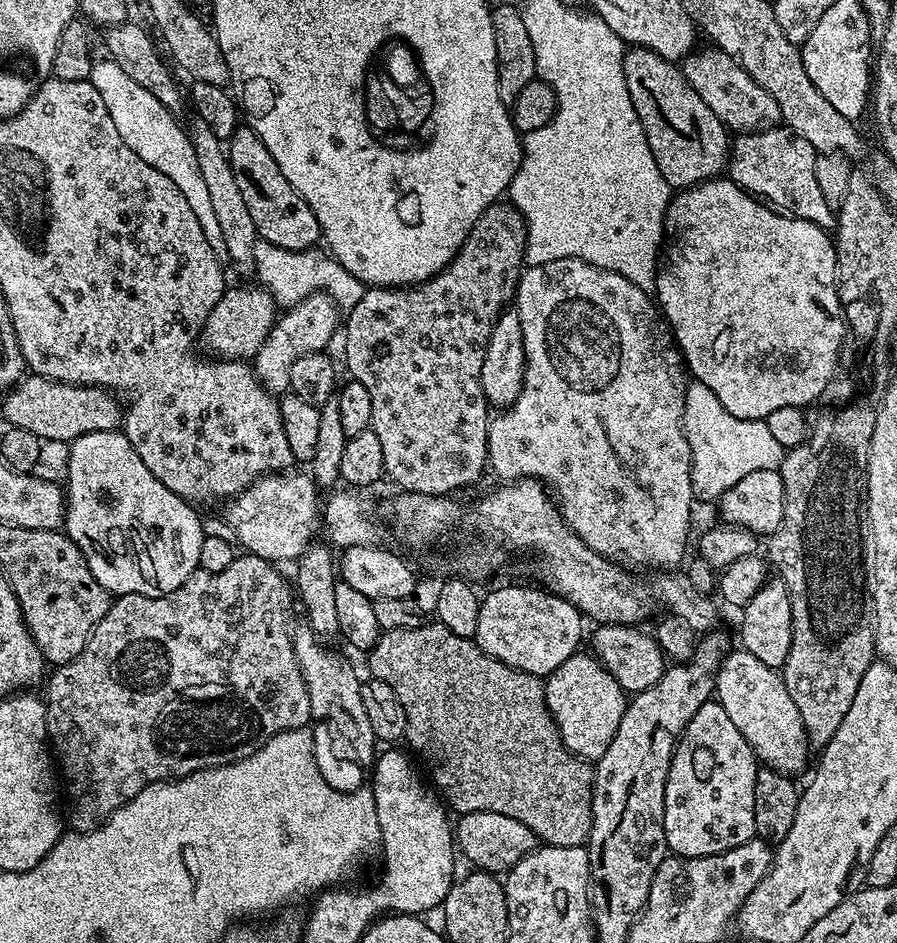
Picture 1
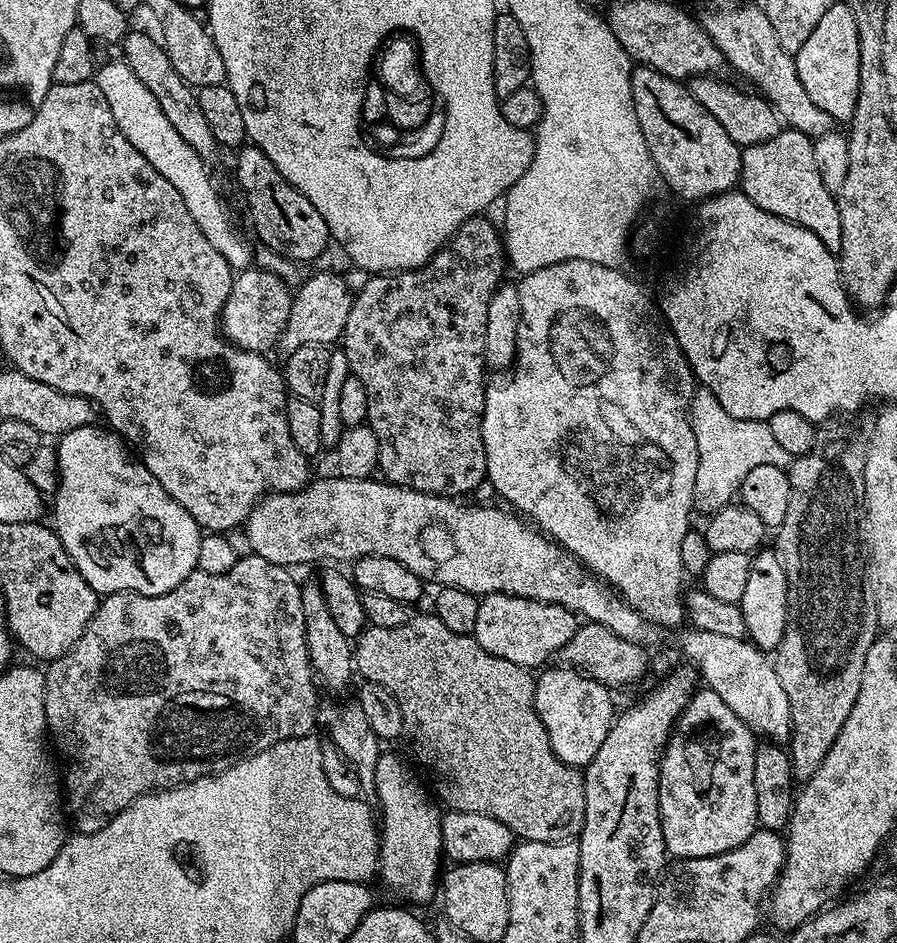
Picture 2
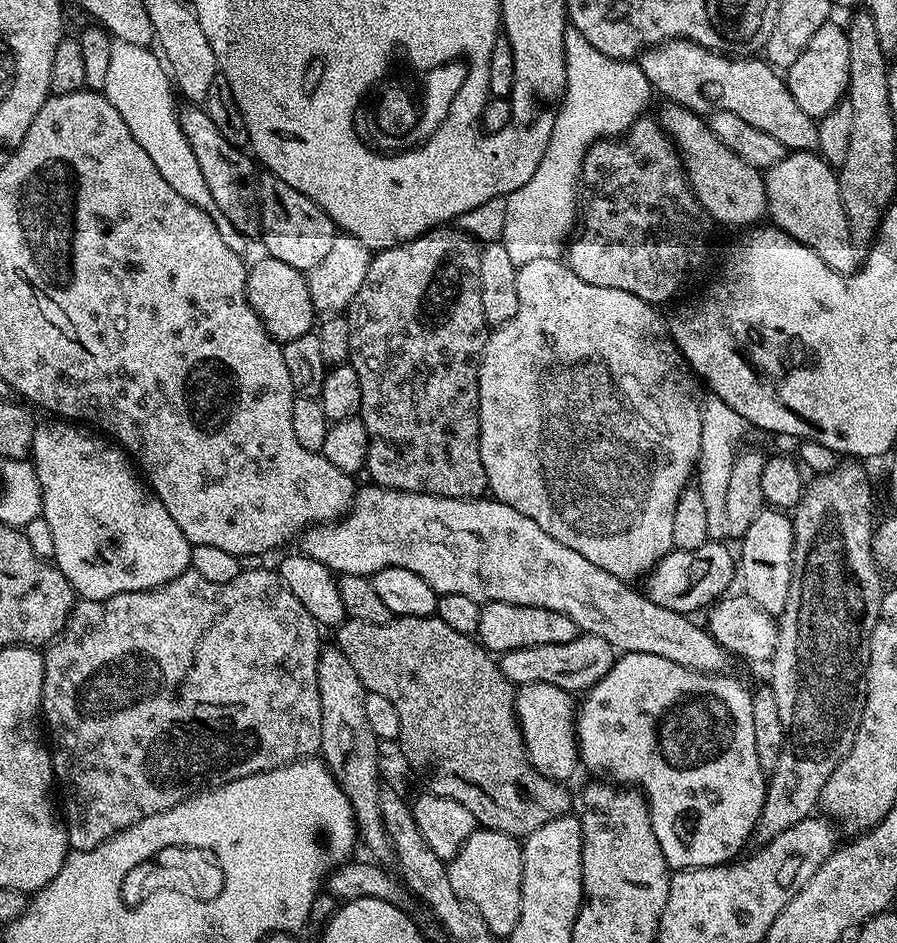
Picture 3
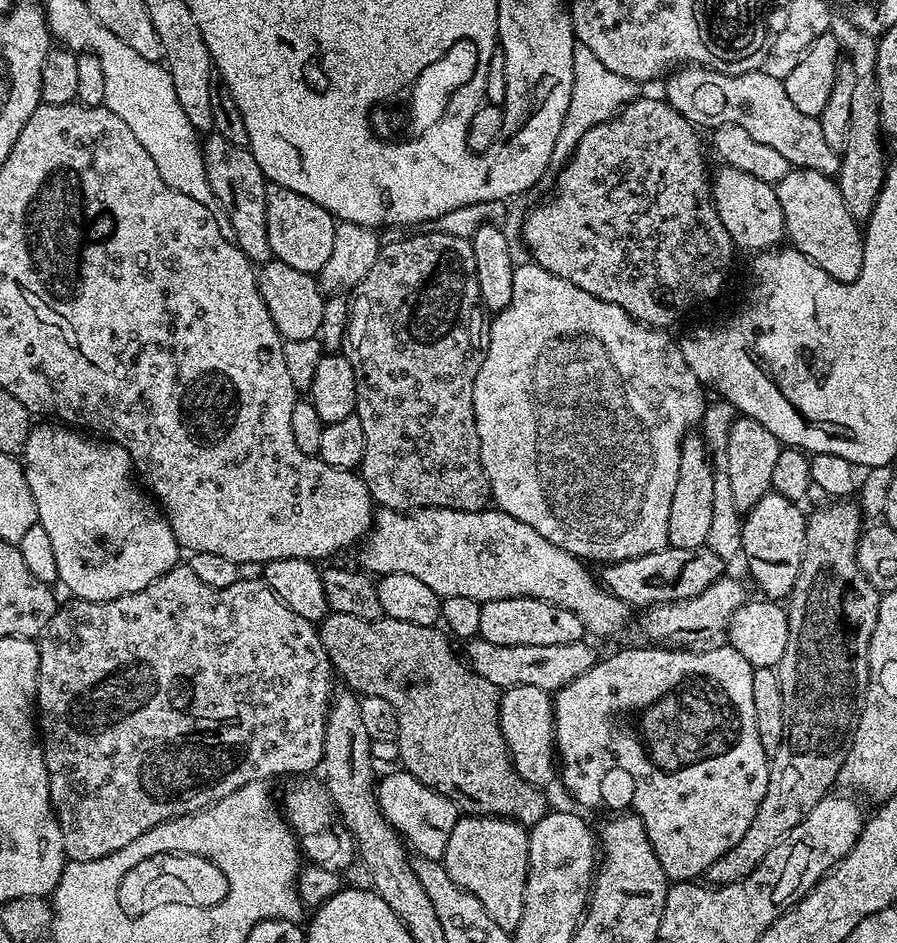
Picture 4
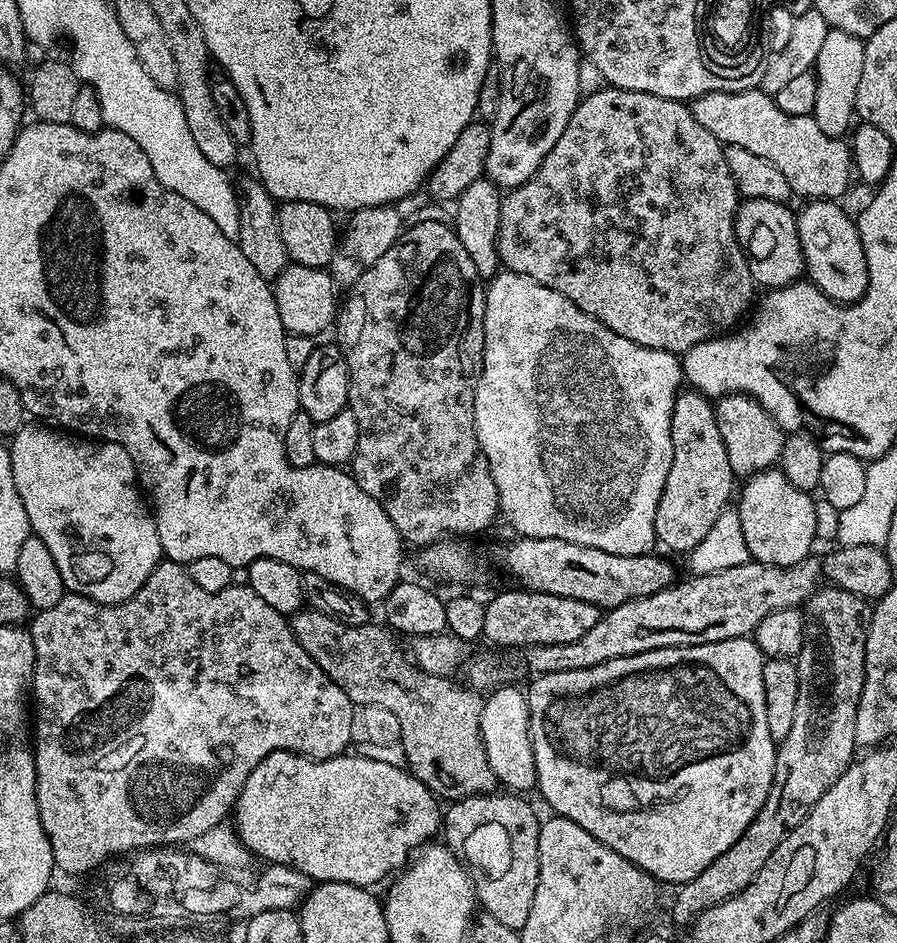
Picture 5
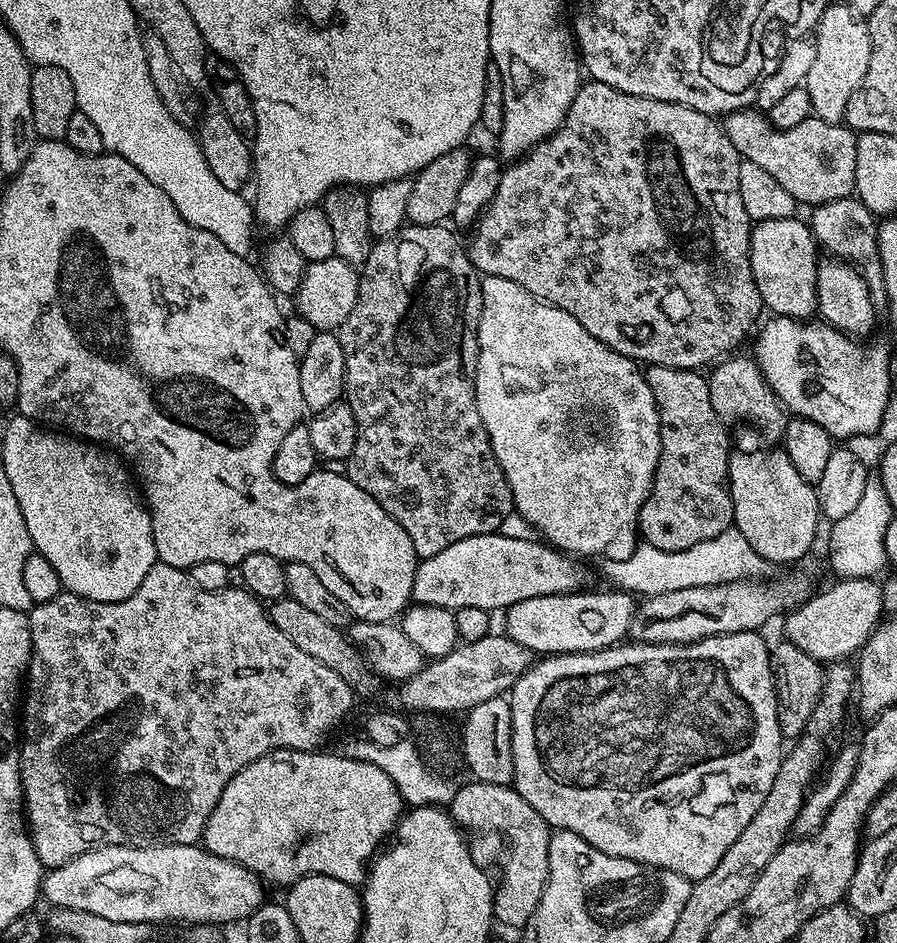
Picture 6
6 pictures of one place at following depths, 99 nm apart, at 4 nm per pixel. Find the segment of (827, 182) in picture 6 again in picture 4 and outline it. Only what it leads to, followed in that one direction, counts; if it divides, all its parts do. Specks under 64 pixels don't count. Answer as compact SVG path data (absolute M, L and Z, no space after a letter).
M699 66L685 67L675 76L676 84L669 86L666 99L692 124L704 130L711 130L720 124L737 124L753 136L754 142L762 142L762 146L778 150L792 168L818 170L830 177L839 173L841 153L830 150L822 135L819 119L802 114L802 110L790 102L783 80L770 78L763 70L744 72L729 79L723 72Z

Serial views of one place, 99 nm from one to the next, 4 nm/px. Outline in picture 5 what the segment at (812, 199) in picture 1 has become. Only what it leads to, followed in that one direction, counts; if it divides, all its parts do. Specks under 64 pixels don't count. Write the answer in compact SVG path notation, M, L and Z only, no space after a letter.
M808 200L804 209L796 212L796 225L798 226L798 242L802 246L804 266L807 279L818 290L835 300L838 304L854 304L866 294L868 285L868 267L866 266L866 254L864 243L860 237L860 231L856 229L856 220L848 217L836 200Z

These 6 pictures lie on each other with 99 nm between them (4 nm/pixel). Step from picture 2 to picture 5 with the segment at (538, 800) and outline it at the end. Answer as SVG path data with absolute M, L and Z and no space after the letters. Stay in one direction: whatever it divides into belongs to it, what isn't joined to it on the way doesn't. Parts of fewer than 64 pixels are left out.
M301 610L291 617L292 633L296 641L322 666L322 670L351 698L353 705L377 704L391 710L402 725L402 738L399 744L404 748L406 767L433 792L437 798L455 802L467 796L482 796L497 791L498 781L494 770L490 770L490 762L486 758L486 750L480 733L480 719L484 709L484 700L479 691L473 690L463 683L455 684L455 679L446 676L428 674L419 668L400 649L387 627L379 628L375 622L366 624L345 624L315 610Z

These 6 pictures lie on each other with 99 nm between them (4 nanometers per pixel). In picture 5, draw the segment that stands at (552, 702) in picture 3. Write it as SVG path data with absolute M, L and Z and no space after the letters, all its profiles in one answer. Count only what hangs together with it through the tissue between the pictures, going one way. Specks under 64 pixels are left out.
M497 687L489 695L493 696L484 700L484 709L480 719L482 742L486 750L486 758L490 762L490 770L494 770L497 781L513 793L528 794L528 791L536 788L536 767L530 738L528 697L516 688L504 687Z

